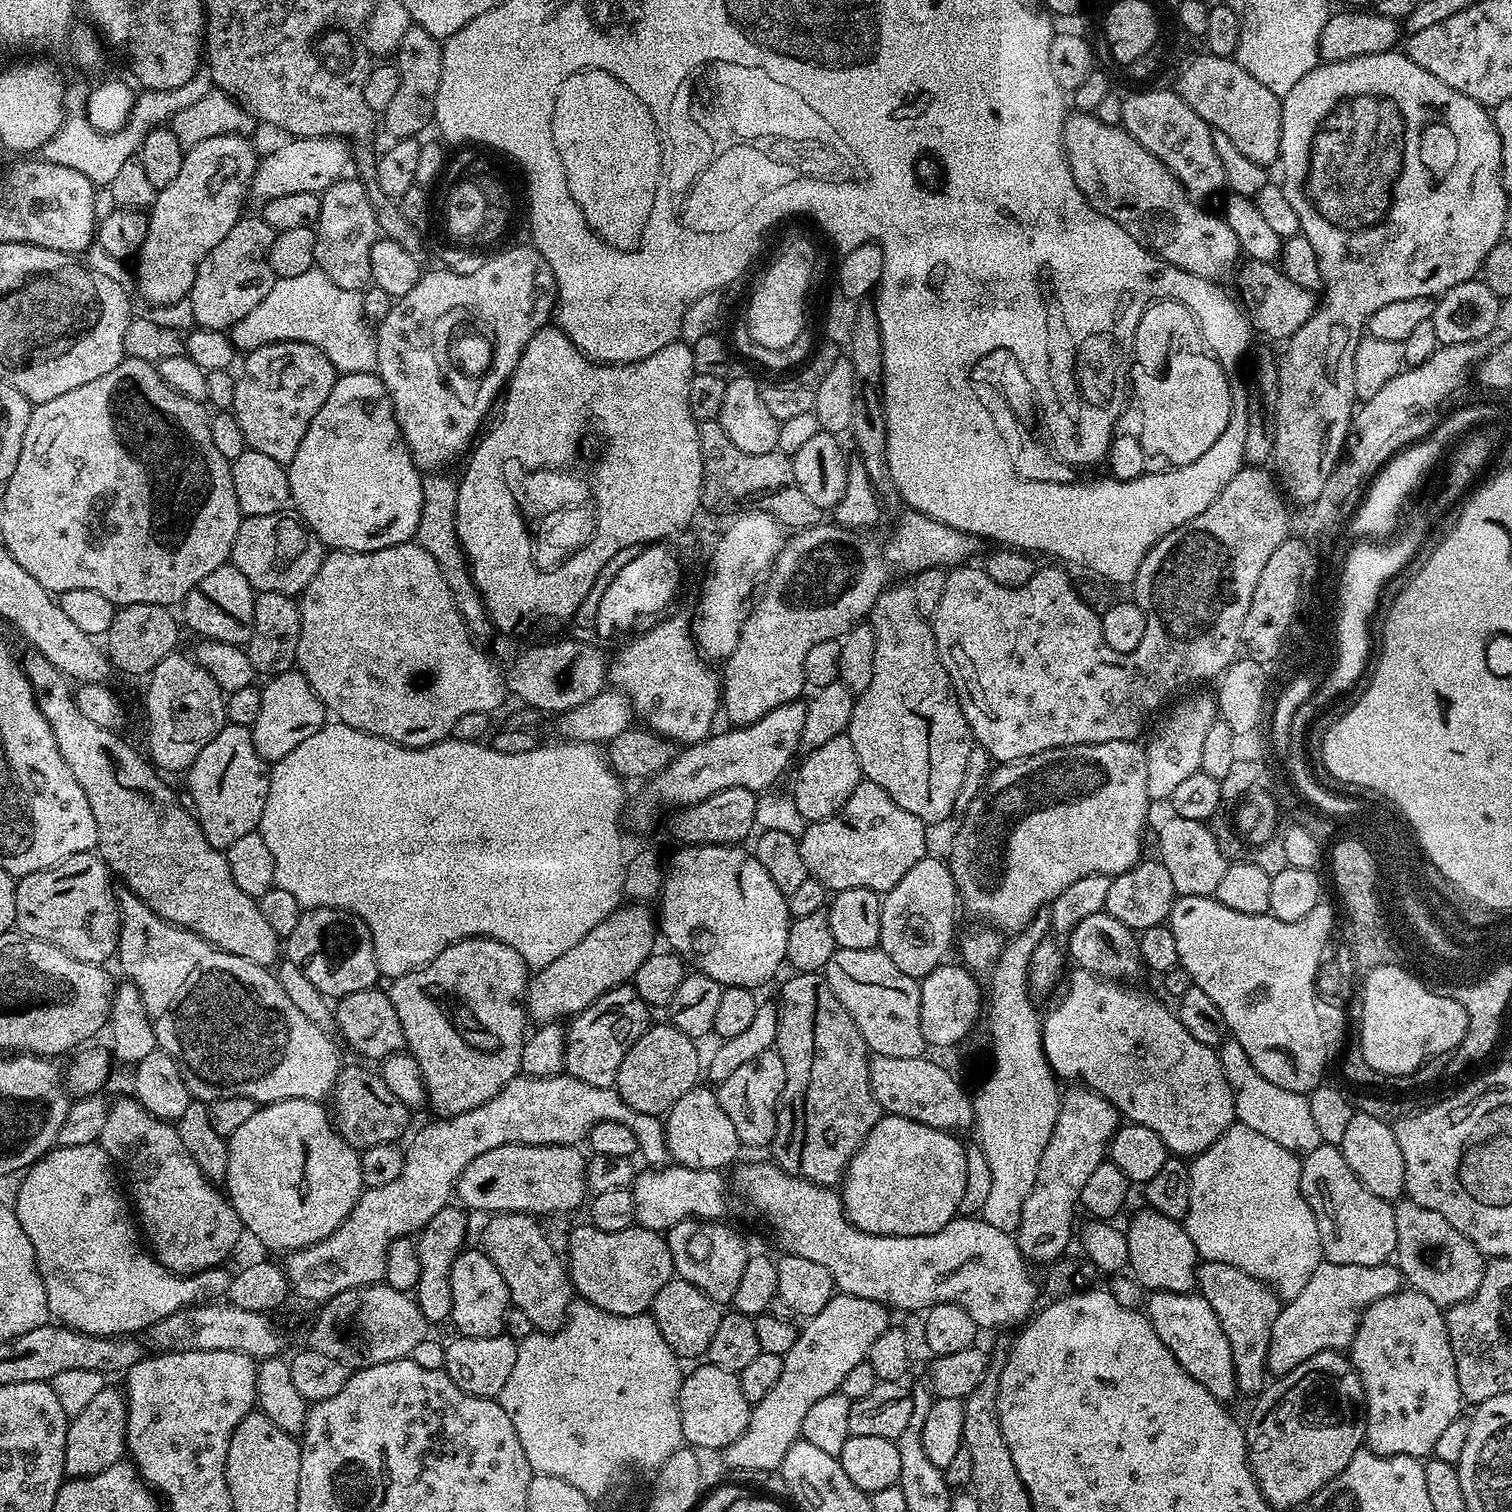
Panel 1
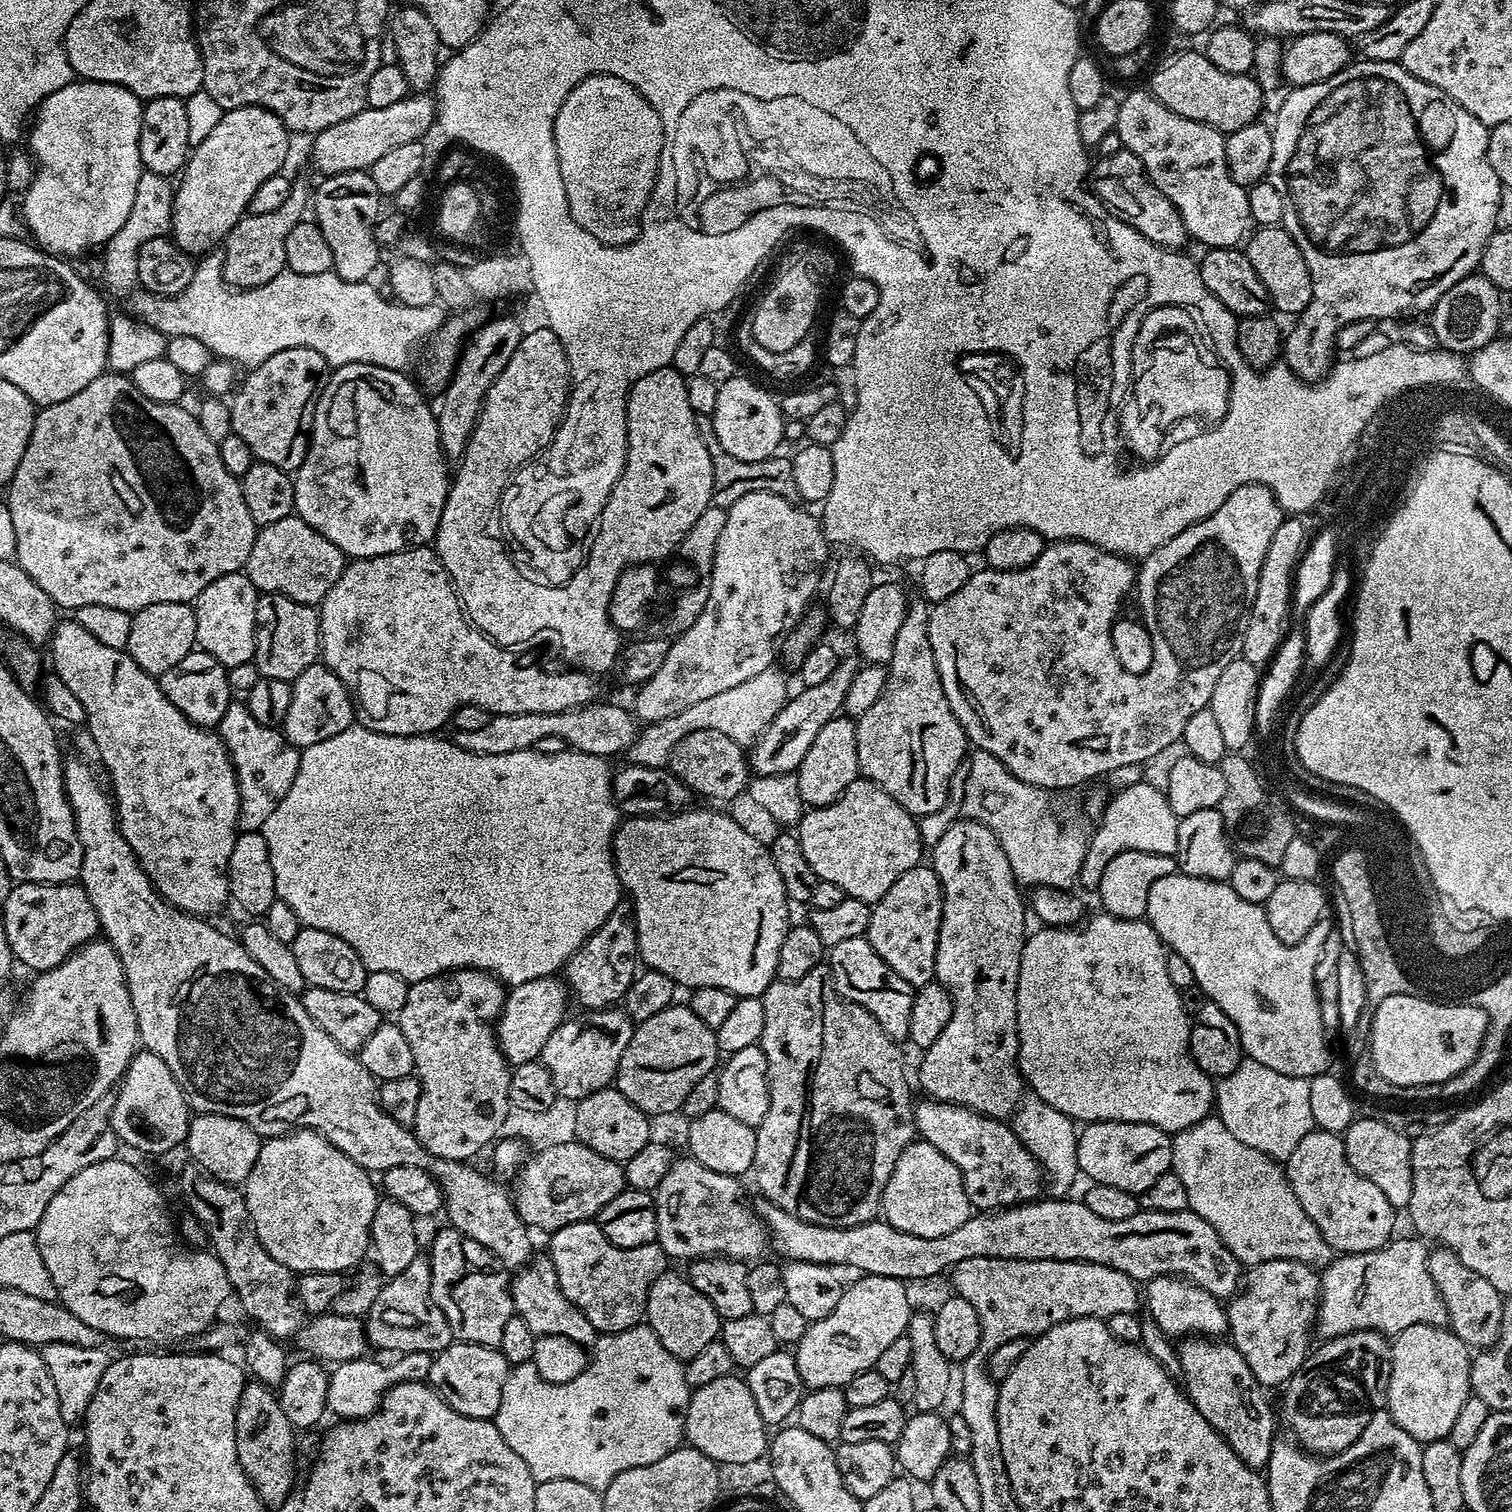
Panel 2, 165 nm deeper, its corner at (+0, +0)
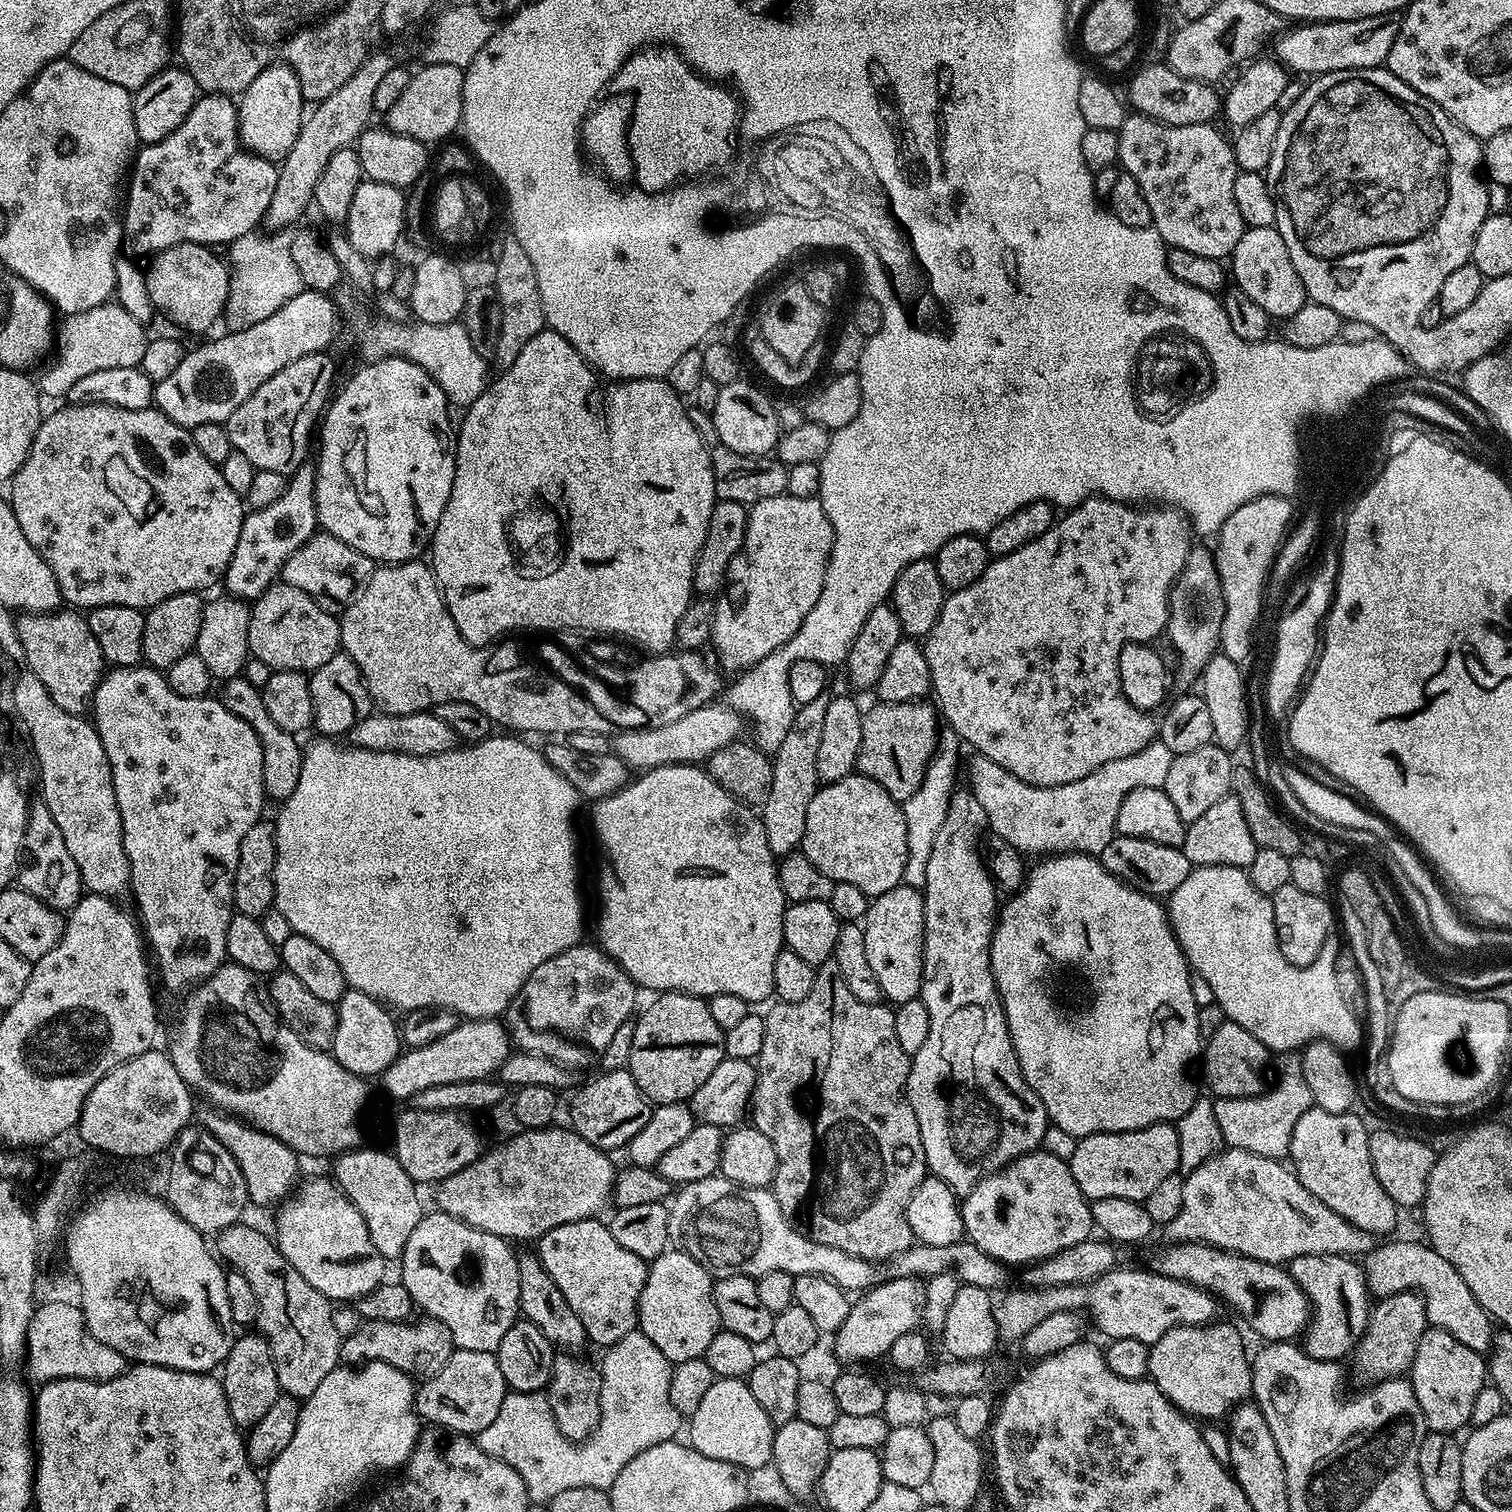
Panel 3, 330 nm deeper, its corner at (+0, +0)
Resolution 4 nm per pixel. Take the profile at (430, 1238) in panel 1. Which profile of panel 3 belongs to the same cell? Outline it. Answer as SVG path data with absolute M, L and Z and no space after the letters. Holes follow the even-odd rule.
M420 1318L411 1322L398 1320L369 1320L361 1323L357 1332L343 1337L340 1360L348 1366L367 1364L368 1361L386 1362L413 1378L427 1378L442 1370L454 1350L452 1335L442 1322L431 1318Z

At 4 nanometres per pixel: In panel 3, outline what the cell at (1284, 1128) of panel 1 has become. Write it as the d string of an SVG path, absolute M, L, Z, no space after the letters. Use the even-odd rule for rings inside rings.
M1299 1051L1279 1053L1274 1066L1278 1068L1278 1080L1276 1082L1275 1079L1270 1089L1246 1099L1218 1098L1213 1103L1213 1112L1227 1147L1250 1150L1251 1153L1280 1160L1288 1153L1294 1125L1306 1110L1313 1107L1313 1095L1302 1074Z

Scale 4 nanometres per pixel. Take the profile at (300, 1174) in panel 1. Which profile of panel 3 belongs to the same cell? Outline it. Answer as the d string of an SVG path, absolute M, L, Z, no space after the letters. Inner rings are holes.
M316 1176L308 1181L305 1179L299 1185L294 1198L289 1199L279 1209L281 1212L276 1216L274 1241L281 1254L285 1256L286 1262L290 1262L290 1265L294 1266L295 1270L298 1270L298 1273L302 1274L306 1281L310 1282L315 1290L320 1291L326 1299L331 1302L338 1302L338 1300L355 1302L361 1296L370 1295L378 1285L385 1283L386 1261L378 1254L378 1250L374 1250L370 1230L366 1230L366 1222L362 1214L358 1214L358 1206L350 1202L350 1198L339 1188L335 1179L325 1176Z

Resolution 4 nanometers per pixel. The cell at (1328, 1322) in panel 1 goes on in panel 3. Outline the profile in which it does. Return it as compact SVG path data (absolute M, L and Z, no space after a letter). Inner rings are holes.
M1396 1240L1393 1244L1373 1247L1363 1261L1368 1291L1373 1297L1383 1298L1399 1292L1419 1292L1426 1306L1426 1318L1433 1328L1446 1330L1462 1346L1481 1354L1487 1353L1494 1339L1494 1321L1478 1298L1462 1282L1458 1270L1442 1258L1427 1243L1415 1244L1412 1240Z

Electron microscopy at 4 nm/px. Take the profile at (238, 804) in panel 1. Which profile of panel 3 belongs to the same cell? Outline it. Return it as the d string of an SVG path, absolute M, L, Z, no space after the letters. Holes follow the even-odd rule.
M238 675L229 680L223 681L218 688L218 699L230 710L230 714L238 714L242 722L246 722L258 734L262 742L262 762L264 763L264 795L269 801L283 802L294 794L294 786L298 786L298 774L302 774L302 762L304 752L295 735L282 726L277 726L270 719L270 714L266 710L266 702L262 702L260 689L254 687L244 675Z

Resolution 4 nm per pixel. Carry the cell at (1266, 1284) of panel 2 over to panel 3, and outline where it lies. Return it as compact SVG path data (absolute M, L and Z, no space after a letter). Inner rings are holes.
M1303 1256L1292 1260L1290 1271L1310 1305L1310 1323L1302 1336L1304 1353L1315 1360L1343 1361L1368 1325L1370 1293L1363 1267L1346 1256Z

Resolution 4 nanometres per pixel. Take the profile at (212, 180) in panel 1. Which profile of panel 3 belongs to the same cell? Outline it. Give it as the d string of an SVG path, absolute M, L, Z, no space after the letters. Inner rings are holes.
M283 62L262 70L262 74L258 74L258 78L254 78L254 82L240 93L238 115L239 143L254 156L273 162L283 160L286 154L290 154L290 146L294 146L294 138L298 138L306 115L306 101L296 71Z

